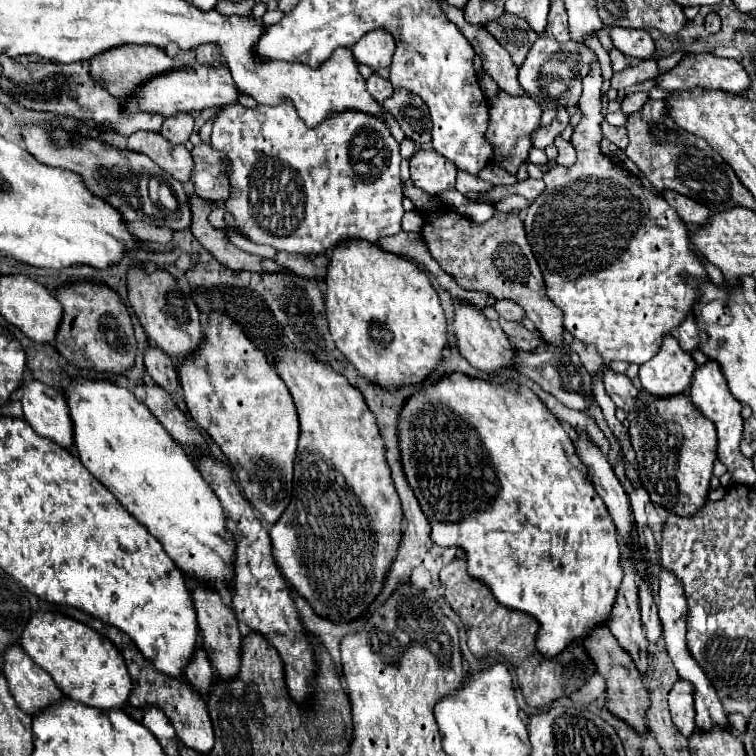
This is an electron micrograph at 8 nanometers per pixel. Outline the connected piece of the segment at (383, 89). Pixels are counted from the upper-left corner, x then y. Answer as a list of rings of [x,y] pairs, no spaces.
[[[373,72],[371,78],[367,80],[367,90],[369,90],[369,94],[371,94],[375,100],[379,100],[379,102],[391,98],[391,94],[393,94],[391,82],[385,80],[385,78],[381,78],[377,72]]]

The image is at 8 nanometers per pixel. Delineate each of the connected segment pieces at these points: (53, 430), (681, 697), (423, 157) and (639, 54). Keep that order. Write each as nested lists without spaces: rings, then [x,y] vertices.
[[[33,380],[29,386],[23,386],[21,404],[25,420],[39,436],[53,440],[67,450],[73,446],[73,424],[63,392]]]
[[[679,680],[669,692],[669,710],[673,724],[683,736],[691,736],[695,730],[695,710],[693,710],[693,686]]]
[[[417,150],[417,154],[409,160],[411,162],[411,180],[417,188],[437,196],[439,192],[455,188],[457,168],[453,162],[445,160],[435,150]]]
[[[611,28],[609,32],[613,46],[623,52],[625,56],[633,56],[639,60],[651,58],[655,54],[655,44],[649,32],[645,30],[621,30],[621,28]]]

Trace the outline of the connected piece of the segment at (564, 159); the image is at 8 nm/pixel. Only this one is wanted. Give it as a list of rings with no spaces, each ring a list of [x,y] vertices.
[[[572,144],[569,146],[569,148],[567,148],[567,150],[559,150],[559,146],[556,147],[558,149],[556,163],[565,167],[571,167],[576,161],[576,151]]]

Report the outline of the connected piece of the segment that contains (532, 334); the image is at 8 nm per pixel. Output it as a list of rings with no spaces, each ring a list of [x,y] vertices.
[[[483,308],[481,312],[483,312],[483,316],[487,316],[487,318],[491,318],[491,320],[495,318],[495,320],[501,324],[503,332],[511,338],[511,342],[513,342],[519,350],[535,350],[535,348],[541,344],[541,336],[537,334],[537,330],[527,330],[523,324],[507,322],[507,320],[503,320],[501,316],[495,316],[495,310]]]

